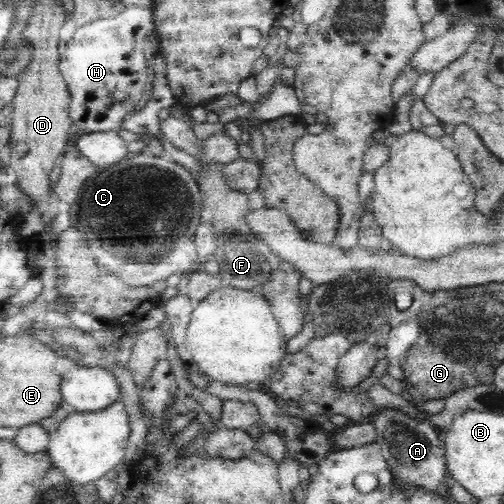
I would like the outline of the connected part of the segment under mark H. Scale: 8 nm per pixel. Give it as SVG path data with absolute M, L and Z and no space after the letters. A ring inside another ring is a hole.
M125 7L114 18L94 20L78 28L74 38L67 42L59 69L72 97L69 118L80 130L119 130L124 118L136 111L148 82L146 43L148 35L155 31L155 19L151 7Z

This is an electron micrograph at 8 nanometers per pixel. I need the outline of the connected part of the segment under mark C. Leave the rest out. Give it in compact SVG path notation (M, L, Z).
M144 152L126 155L112 166L106 166L104 172L99 169L84 184L79 199L78 228L86 234L88 246L98 264L106 266L112 274L118 274L130 286L152 284L167 279L171 274L182 274L196 268L195 233L201 224L200 211L204 206L201 195L198 182L179 163Z

